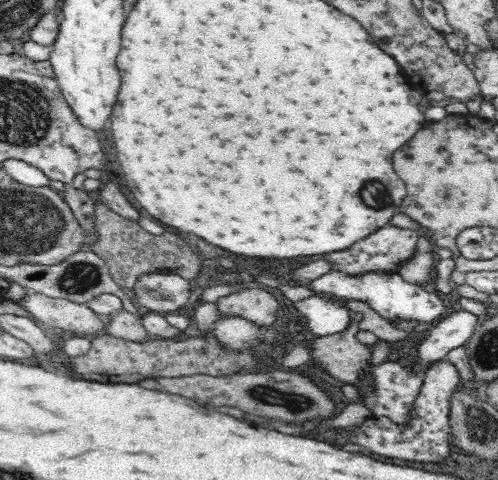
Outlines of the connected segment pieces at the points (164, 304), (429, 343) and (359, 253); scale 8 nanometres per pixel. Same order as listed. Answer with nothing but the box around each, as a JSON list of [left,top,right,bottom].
[[134,274,190,314],[420,310,480,364],[326,226,420,272]]

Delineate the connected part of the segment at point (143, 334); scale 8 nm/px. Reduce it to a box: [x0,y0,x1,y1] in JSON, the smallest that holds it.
[110,310,156,346]

